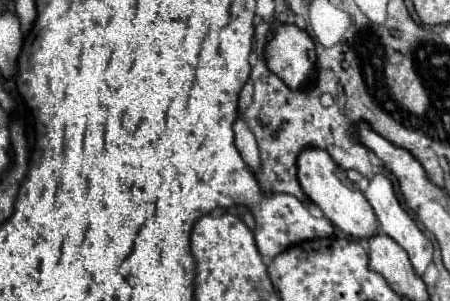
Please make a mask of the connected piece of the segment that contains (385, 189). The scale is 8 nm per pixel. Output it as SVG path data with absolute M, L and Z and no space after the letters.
M376 174L372 180L370 180L370 186L366 188L364 192L366 200L370 202L370 206L374 208L376 216L378 216L378 222L380 222L380 230L384 234L388 234L392 240L396 240L408 254L410 254L410 262L416 270L416 274L424 274L426 272L426 266L432 262L432 252L434 252L434 246L432 242L424 236L424 232L416 226L416 222L412 220L412 216L400 206L400 200L396 196L396 190L394 190L394 184L390 178L386 178L384 174Z

